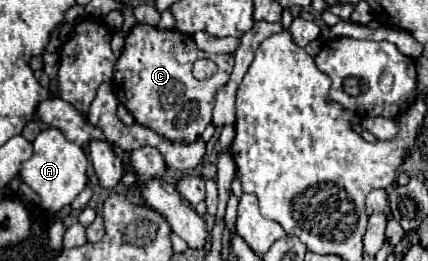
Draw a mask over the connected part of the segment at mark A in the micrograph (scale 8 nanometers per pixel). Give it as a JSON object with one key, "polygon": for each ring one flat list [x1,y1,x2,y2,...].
{"polygon":[[44,128,32,144,34,156,22,164,20,176,42,198,44,210,58,212,64,206,72,204,72,200,86,188,88,158,84,150,78,144,68,142,58,128]]}

